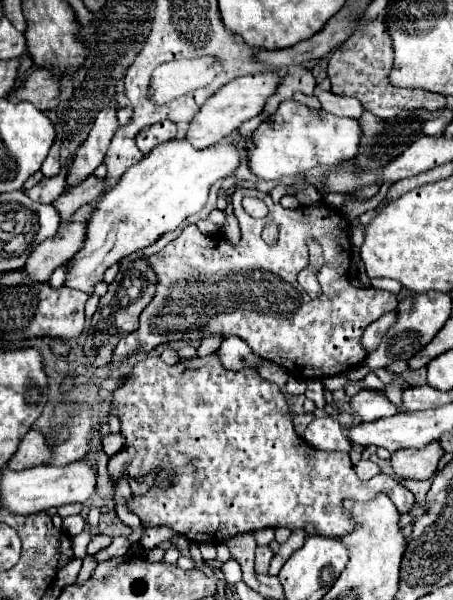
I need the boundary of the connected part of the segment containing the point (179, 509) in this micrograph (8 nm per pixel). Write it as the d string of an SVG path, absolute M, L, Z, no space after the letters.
M216 352L204 358L180 360L172 366L166 366L156 356L144 356L132 366L124 384L114 390L112 412L120 418L122 436L126 440L124 448L108 460L112 488L116 488L118 480L138 480L156 470L156 480L148 492L132 496L126 504L128 510L142 520L144 528L168 526L192 542L210 544L220 544L236 534L248 534L260 528L284 526L304 530L306 524L314 526L316 536L340 538L356 526L354 518L350 518L342 506L344 500L368 502L384 492L400 514L406 514L414 504L412 492L394 478L378 474L362 482L346 452L322 452L308 446L304 438L298 438L294 432L290 406L280 388L264 380L258 370L226 370Z

